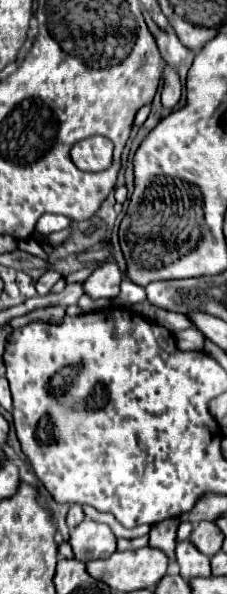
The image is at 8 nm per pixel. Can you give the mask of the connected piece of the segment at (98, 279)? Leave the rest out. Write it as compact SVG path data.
M112 261L104 263L102 267L96 267L92 275L82 283L82 289L84 295L88 295L90 299L112 299L120 291L120 281L122 281L122 271Z

